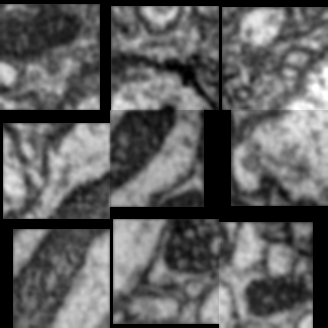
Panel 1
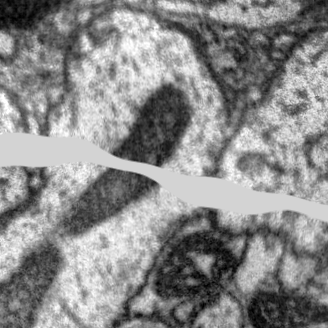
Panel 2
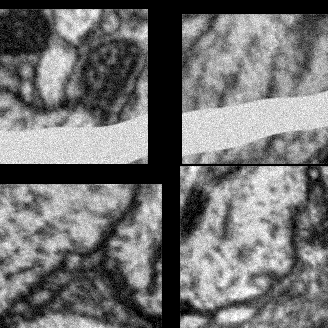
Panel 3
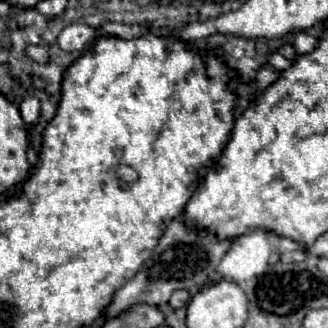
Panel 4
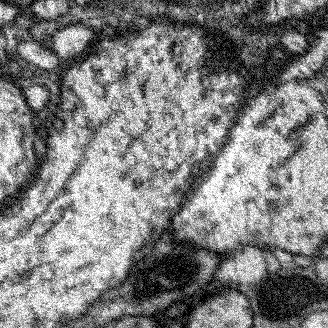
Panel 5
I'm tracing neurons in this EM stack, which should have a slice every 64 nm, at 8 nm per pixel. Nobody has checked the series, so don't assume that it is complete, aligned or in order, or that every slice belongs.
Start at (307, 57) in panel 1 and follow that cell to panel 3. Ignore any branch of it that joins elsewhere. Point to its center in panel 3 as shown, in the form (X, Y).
(39, 296)

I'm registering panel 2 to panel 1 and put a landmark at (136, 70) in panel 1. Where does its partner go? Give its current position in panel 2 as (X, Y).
(138, 30)

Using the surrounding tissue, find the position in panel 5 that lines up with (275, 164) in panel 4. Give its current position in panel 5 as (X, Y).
(272, 172)

